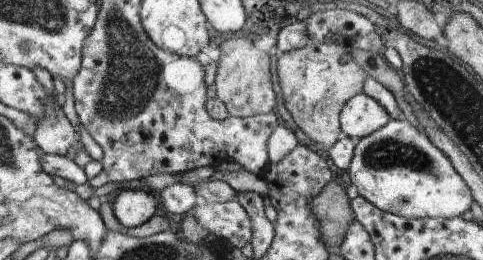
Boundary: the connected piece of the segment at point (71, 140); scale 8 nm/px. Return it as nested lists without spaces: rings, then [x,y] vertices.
[[[52,95],[44,103],[44,117],[36,120],[34,133],[38,152],[61,155],[74,161],[76,154],[82,150],[76,131]]]

